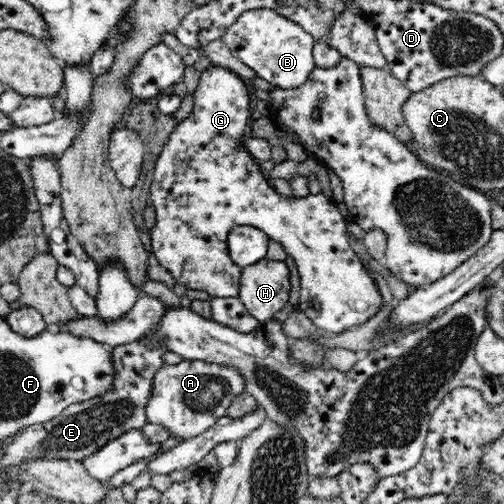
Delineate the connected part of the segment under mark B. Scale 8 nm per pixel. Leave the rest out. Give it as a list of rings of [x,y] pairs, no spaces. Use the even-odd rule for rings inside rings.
[[[269,8],[242,12],[226,29],[222,39],[236,58],[240,58],[257,76],[276,87],[298,88],[317,67],[313,59],[316,39],[299,24]]]

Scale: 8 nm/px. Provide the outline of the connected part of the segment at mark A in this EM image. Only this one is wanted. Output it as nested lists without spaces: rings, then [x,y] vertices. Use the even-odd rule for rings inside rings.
[[[183,360],[174,366],[165,365],[156,372],[152,396],[146,404],[148,423],[161,424],[171,431],[171,438],[188,442],[209,430],[227,410],[232,400],[244,392],[241,372],[231,366],[209,364],[202,360]]]

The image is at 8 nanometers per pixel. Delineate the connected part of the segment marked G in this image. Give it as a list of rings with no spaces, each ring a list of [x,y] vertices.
[[[213,65],[206,70],[201,72],[201,78],[194,95],[194,105],[191,113],[182,122],[176,124],[172,134],[168,136],[168,140],[156,160],[154,179],[151,184],[151,198],[150,203],[155,208],[156,220],[154,226],[149,231],[151,235],[151,252],[154,254],[154,258],[158,260],[160,266],[164,266],[170,274],[172,274],[175,282],[183,284],[187,289],[203,290],[208,293],[212,298],[226,298],[226,297],[239,297],[239,280],[241,279],[241,268],[232,262],[227,249],[227,236],[230,231],[237,226],[251,226],[258,228],[262,232],[268,235],[268,238],[274,239],[274,241],[280,243],[286,254],[292,256],[294,259],[300,278],[300,301],[297,309],[304,312],[308,319],[314,322],[314,325],[321,329],[324,333],[334,335],[342,334],[347,332],[350,328],[361,326],[362,324],[368,323],[382,308],[383,308],[383,297],[378,290],[378,285],[372,277],[372,273],[364,267],[362,260],[356,255],[356,252],[350,247],[350,240],[348,239],[349,234],[346,230],[346,221],[340,213],[337,203],[332,199],[326,197],[323,193],[316,195],[309,194],[305,197],[288,198],[276,193],[276,189],[268,179],[267,174],[263,172],[258,166],[258,162],[252,158],[241,146],[241,142],[249,138],[249,124],[251,123],[251,113],[254,109],[254,97],[252,86],[250,86],[247,80],[243,79],[237,73],[234,73],[231,69]]]

